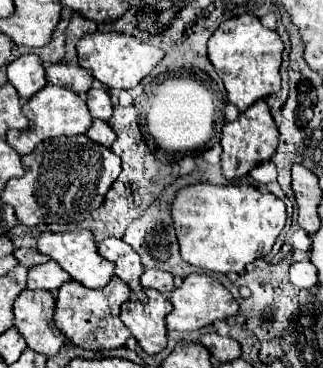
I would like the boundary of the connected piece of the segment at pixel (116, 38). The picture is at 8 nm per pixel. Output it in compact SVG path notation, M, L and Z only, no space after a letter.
M118 32L86 34L78 40L76 50L78 50L78 64L86 70L92 70L92 76L102 84L106 84L110 90L134 88L164 58L164 52L160 48L154 48L150 44L144 44L132 36L124 36Z

